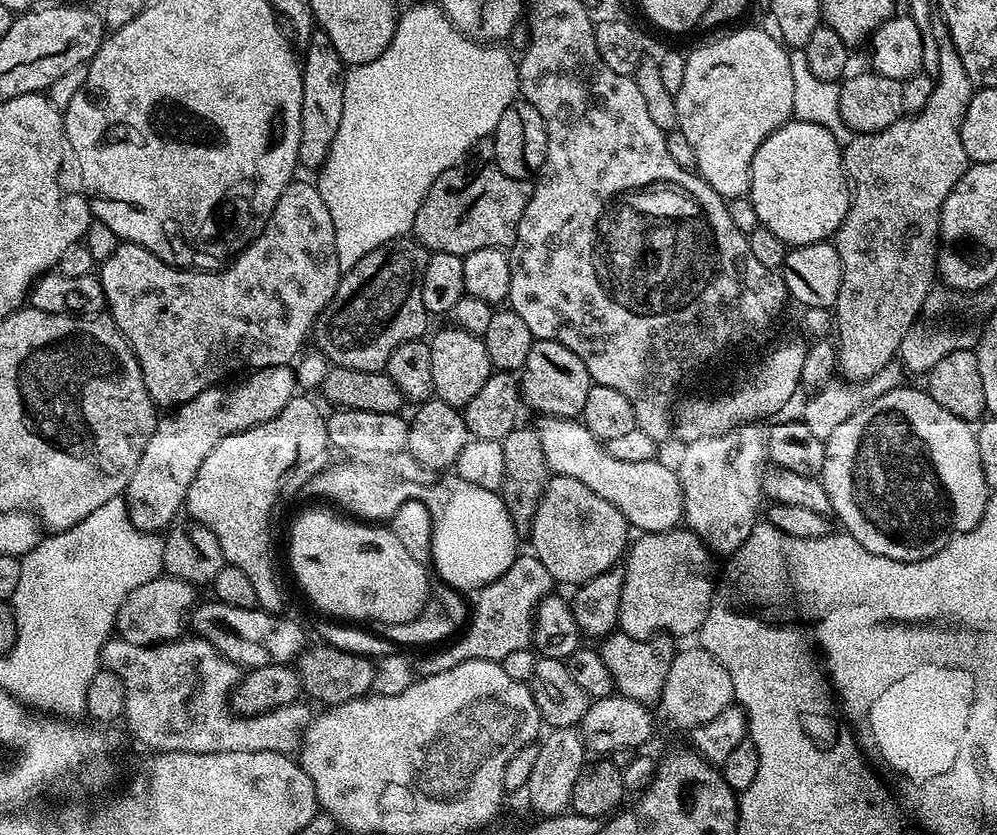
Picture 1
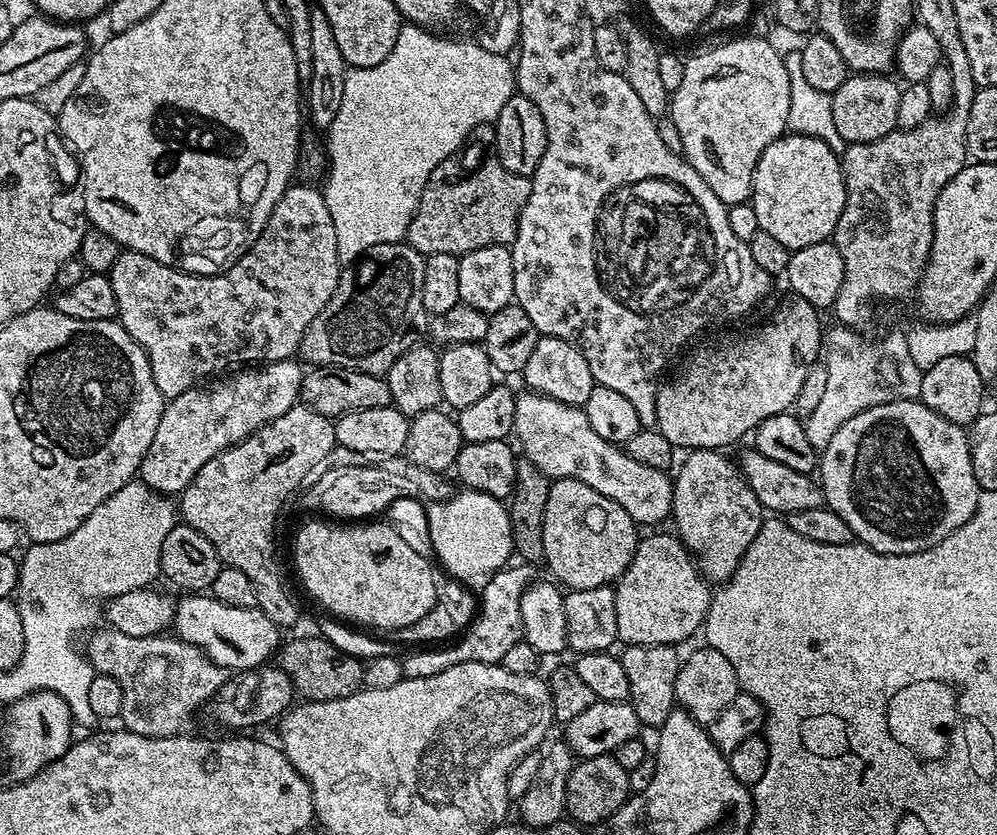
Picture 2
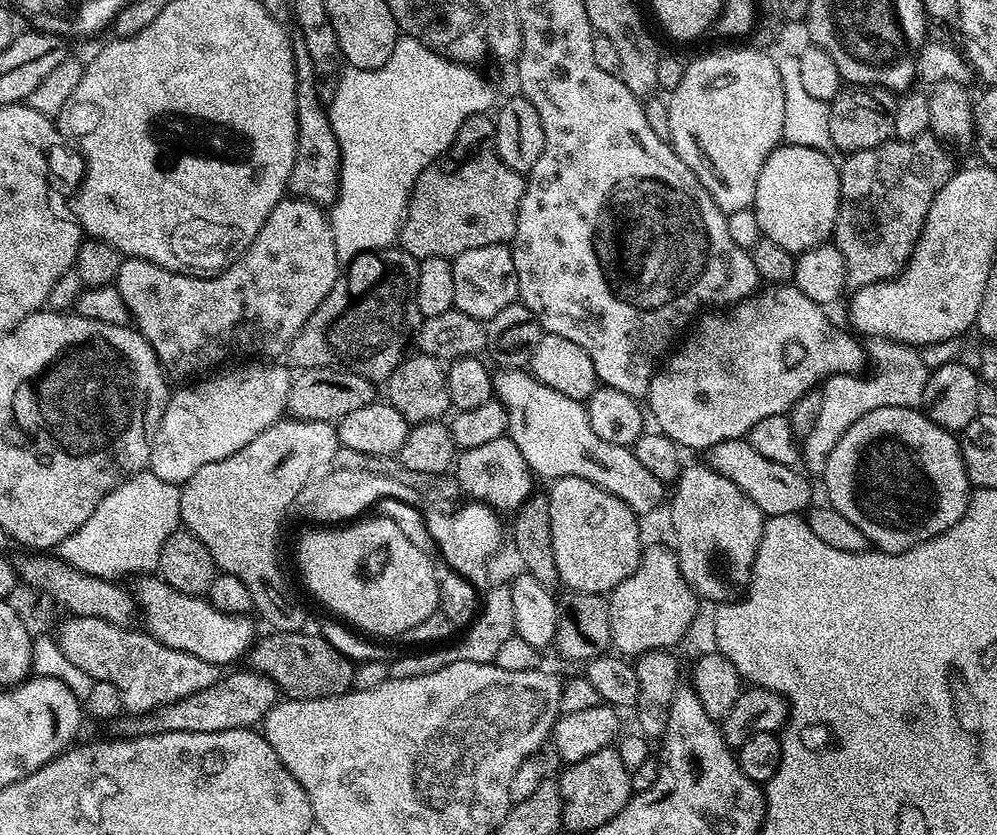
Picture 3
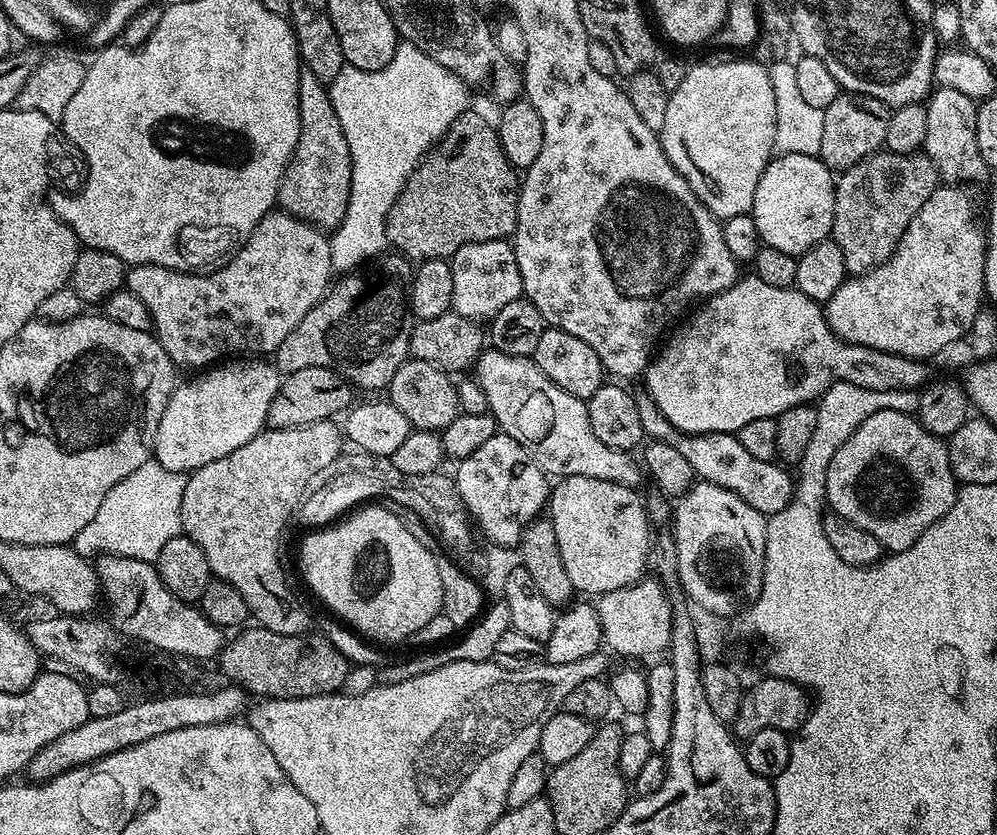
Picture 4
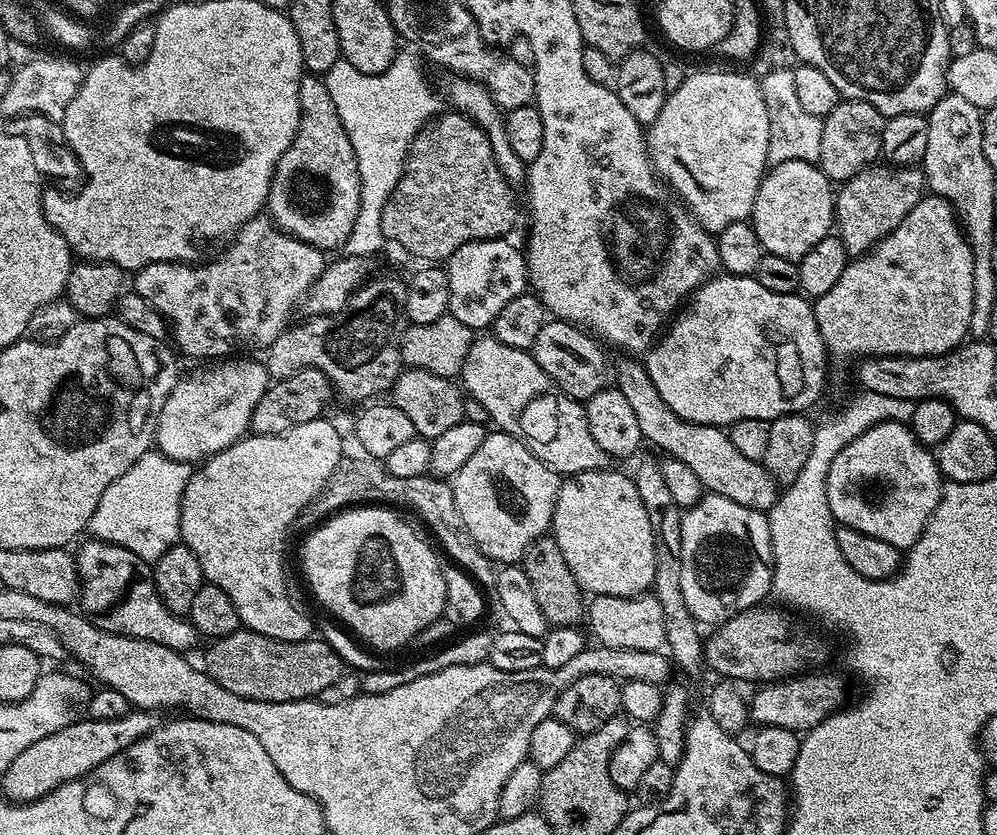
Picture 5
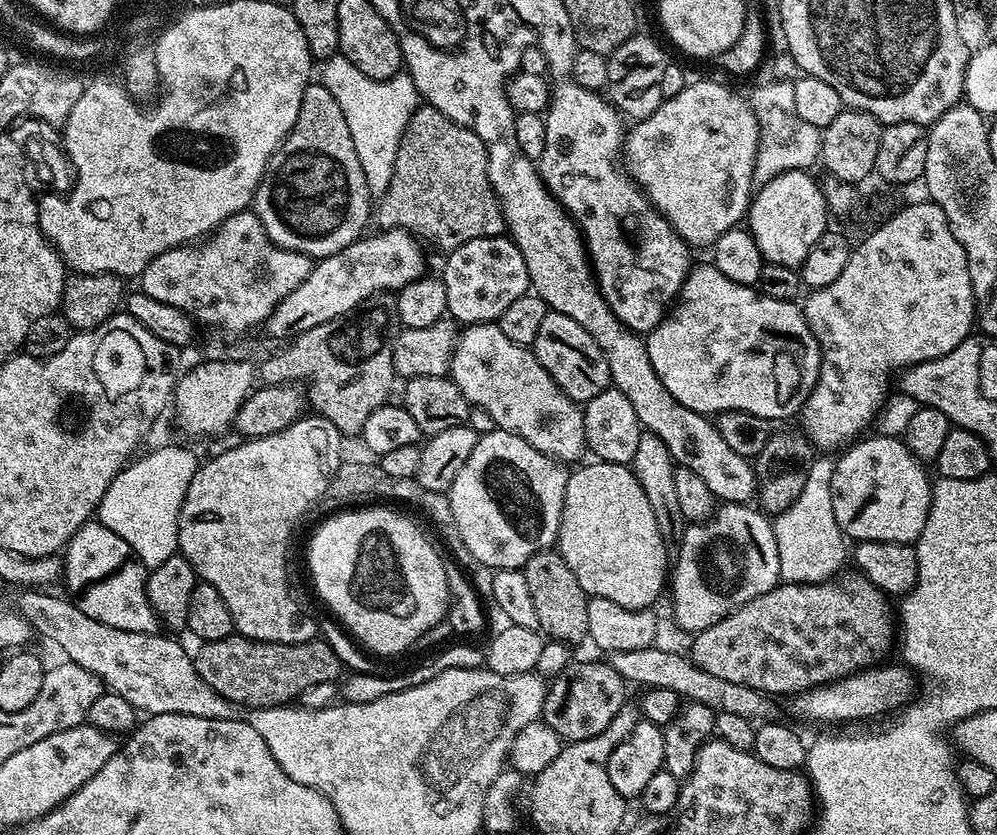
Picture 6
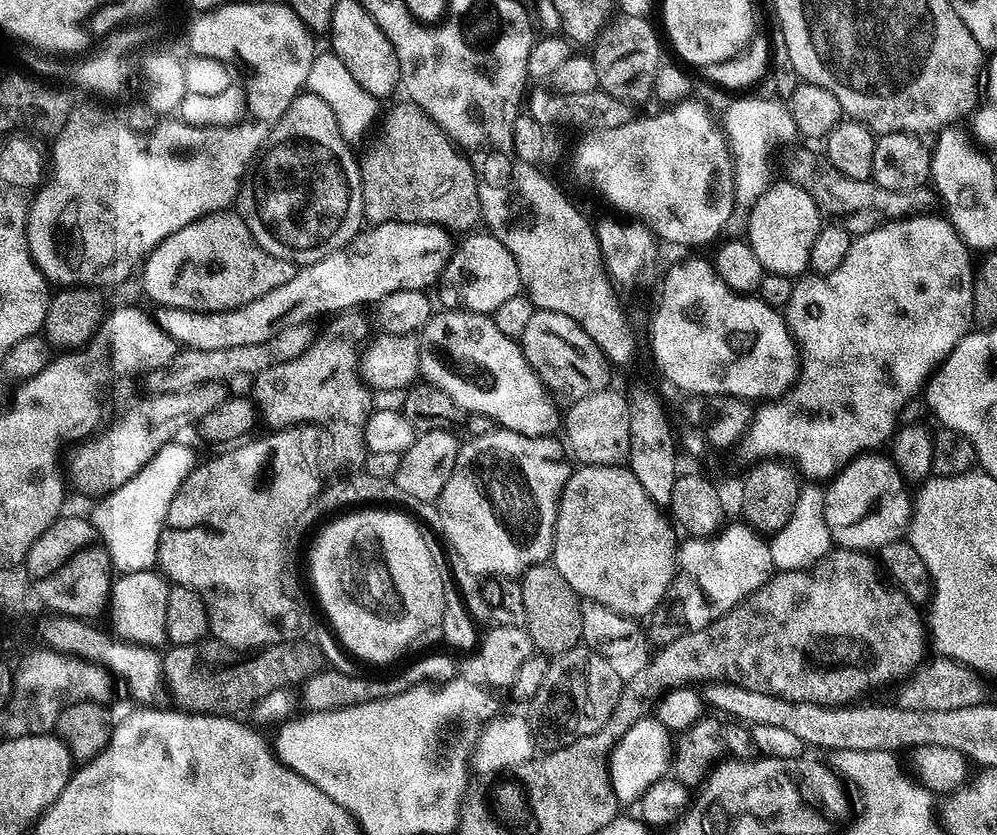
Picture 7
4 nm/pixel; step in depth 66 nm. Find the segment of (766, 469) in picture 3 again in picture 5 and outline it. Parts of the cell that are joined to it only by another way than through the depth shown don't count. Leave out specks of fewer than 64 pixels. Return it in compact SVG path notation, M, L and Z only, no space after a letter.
M620 360L614 364L614 386L630 402L634 414L638 418L638 430L645 441L648 440L656 448L661 448L664 456L678 458L678 462L686 462L694 474L698 474L698 482L713 496L730 498L730 502L738 502L738 506L746 506L750 510L767 513L776 505L778 485L776 479L765 470L763 463L751 460L741 454L734 442L730 442L727 431L714 424L691 424L689 420L678 418L666 402L662 402L662 394L650 382L650 374L643 363L636 360Z

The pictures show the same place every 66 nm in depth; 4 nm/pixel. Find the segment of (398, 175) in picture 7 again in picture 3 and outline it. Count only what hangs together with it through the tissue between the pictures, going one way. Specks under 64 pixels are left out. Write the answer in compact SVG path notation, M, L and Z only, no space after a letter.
M491 115L471 116L458 130L454 142L444 155L433 164L426 166L418 178L408 200L408 213L400 225L399 247L404 248L415 260L425 260L435 256L454 258L466 250L478 246L508 244L516 233L518 210L524 193L525 177L510 170L496 153L496 125Z

